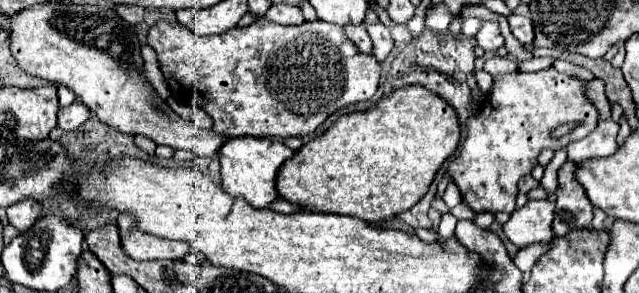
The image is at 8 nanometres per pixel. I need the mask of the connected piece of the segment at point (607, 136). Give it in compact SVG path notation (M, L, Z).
M600 121L598 129L590 133L588 137L574 141L566 147L568 161L580 165L586 159L598 159L598 157L610 157L616 153L616 135L620 125L614 121Z

